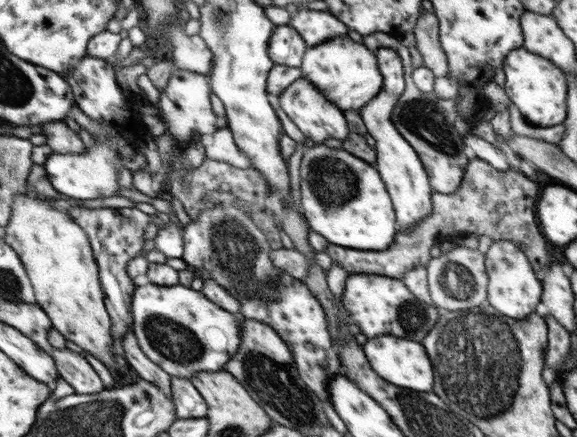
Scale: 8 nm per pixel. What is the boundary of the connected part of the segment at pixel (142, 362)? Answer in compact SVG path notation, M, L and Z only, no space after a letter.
M132 331L122 334L122 336L121 346L128 365L136 371L139 379L156 385L158 389L163 390L163 393L167 394L167 397L170 398L171 376L158 368L158 365L152 363L152 361L148 360L146 356L142 354Z

